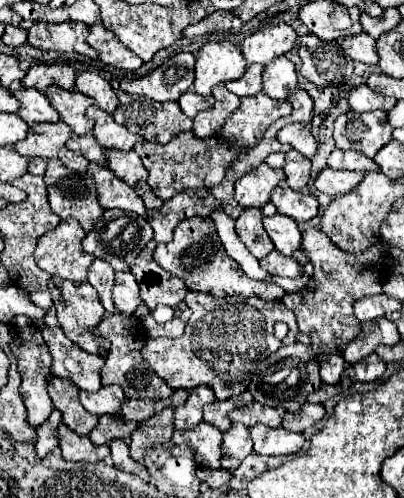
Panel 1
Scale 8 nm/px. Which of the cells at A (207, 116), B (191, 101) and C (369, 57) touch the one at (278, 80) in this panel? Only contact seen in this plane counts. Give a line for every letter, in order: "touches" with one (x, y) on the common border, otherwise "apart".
A: apart
B: apart
C: apart

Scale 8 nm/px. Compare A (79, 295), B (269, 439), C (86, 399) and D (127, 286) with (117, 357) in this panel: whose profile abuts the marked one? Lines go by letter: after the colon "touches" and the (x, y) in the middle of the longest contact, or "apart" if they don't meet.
A: touches (98, 325)
B: apart
C: touches (117, 385)
D: touches (125, 313)

